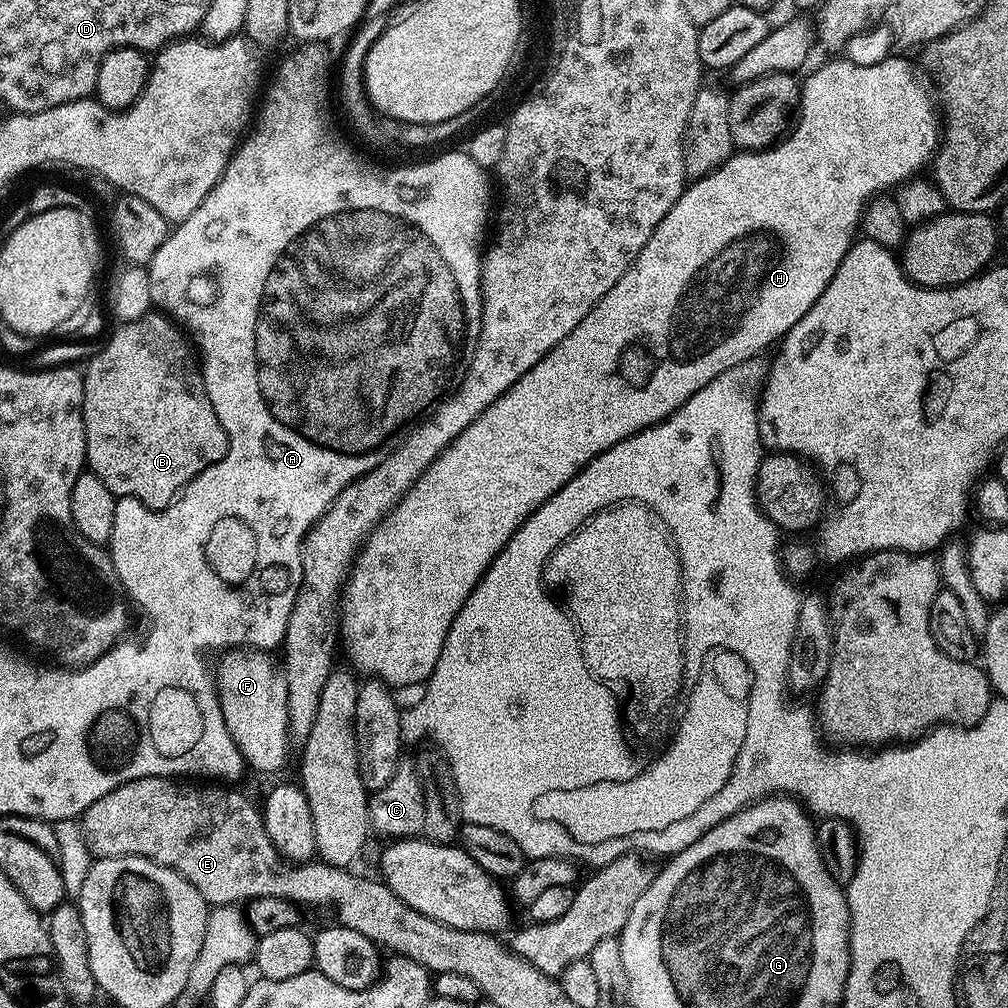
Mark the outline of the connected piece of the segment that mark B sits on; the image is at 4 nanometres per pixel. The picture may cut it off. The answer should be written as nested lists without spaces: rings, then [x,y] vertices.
[[[149,314],[138,318],[129,324],[120,324],[117,332],[108,340],[105,348],[101,347],[83,369],[84,374],[84,429],[86,430],[86,464],[94,475],[106,482],[108,489],[117,498],[129,496],[145,504],[147,508],[157,510],[167,508],[173,500],[179,497],[185,486],[202,470],[214,466],[228,452],[228,435],[218,418],[214,414],[212,394],[209,385],[204,383],[204,374],[198,363],[197,353],[190,343],[189,337],[167,315]]]

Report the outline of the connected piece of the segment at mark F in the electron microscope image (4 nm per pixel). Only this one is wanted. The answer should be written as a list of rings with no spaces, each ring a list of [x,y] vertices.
[[[234,648],[225,651],[219,657],[220,665],[214,668],[226,730],[234,738],[245,765],[256,772],[278,771],[287,762],[290,749],[286,678],[272,656],[271,651],[259,648]]]

